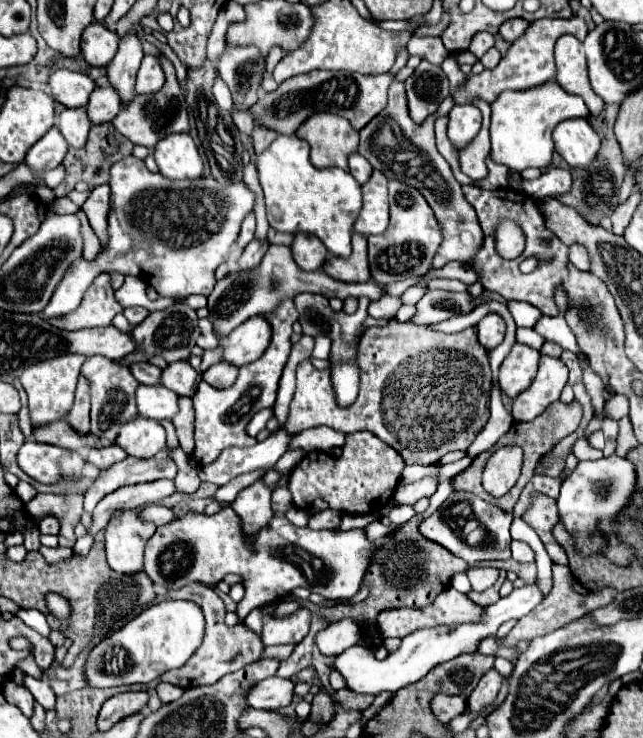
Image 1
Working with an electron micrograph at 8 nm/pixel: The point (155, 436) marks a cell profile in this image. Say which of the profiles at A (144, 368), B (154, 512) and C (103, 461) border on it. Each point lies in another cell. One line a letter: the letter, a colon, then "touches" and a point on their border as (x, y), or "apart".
A: apart
B: apart
C: touches (121, 448)

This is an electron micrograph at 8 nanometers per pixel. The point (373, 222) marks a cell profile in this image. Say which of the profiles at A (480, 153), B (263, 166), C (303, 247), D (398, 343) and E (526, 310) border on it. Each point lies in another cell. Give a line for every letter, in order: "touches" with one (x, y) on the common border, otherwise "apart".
A: apart
B: touches (360, 207)
C: apart
D: apart
E: apart

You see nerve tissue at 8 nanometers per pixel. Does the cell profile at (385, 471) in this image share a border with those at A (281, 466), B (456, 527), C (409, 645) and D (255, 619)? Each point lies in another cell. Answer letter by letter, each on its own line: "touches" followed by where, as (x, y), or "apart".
A: touches (298, 463)
B: apart
C: apart
D: apart

